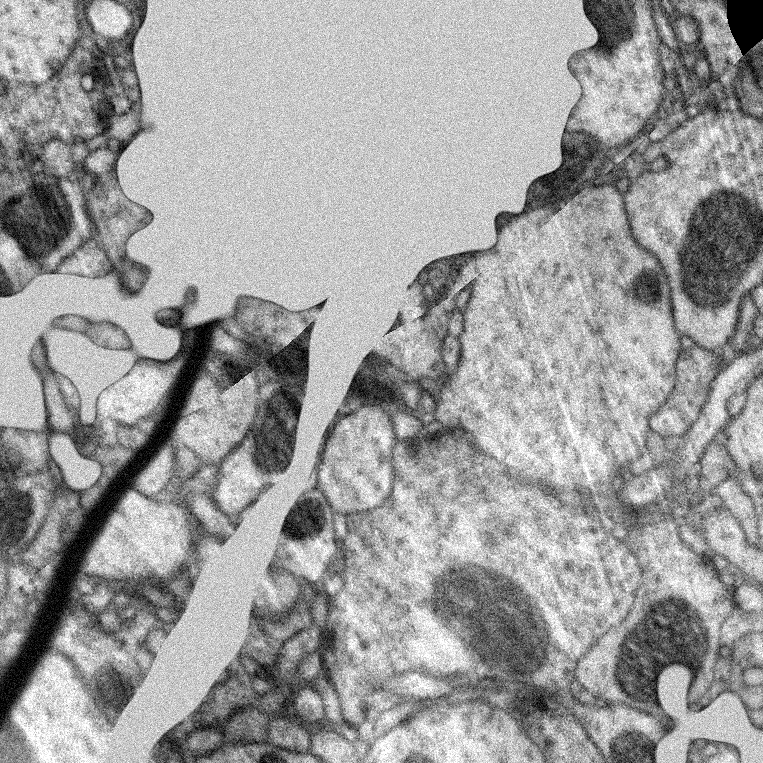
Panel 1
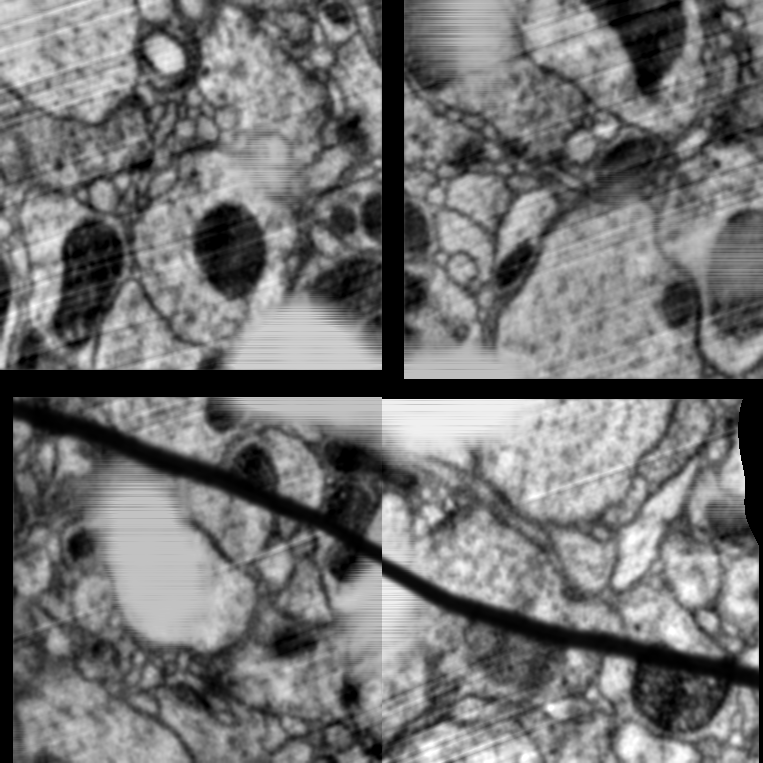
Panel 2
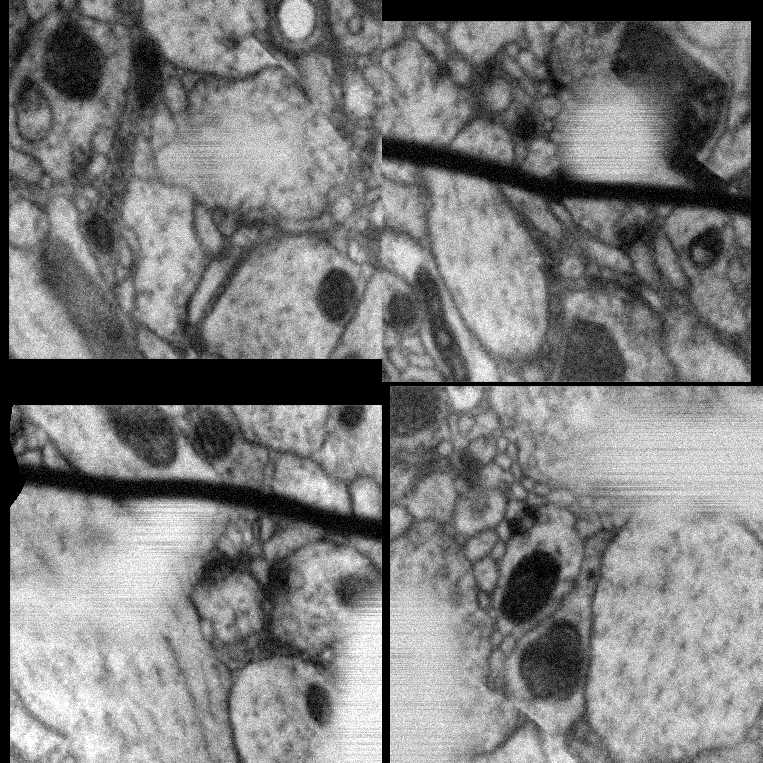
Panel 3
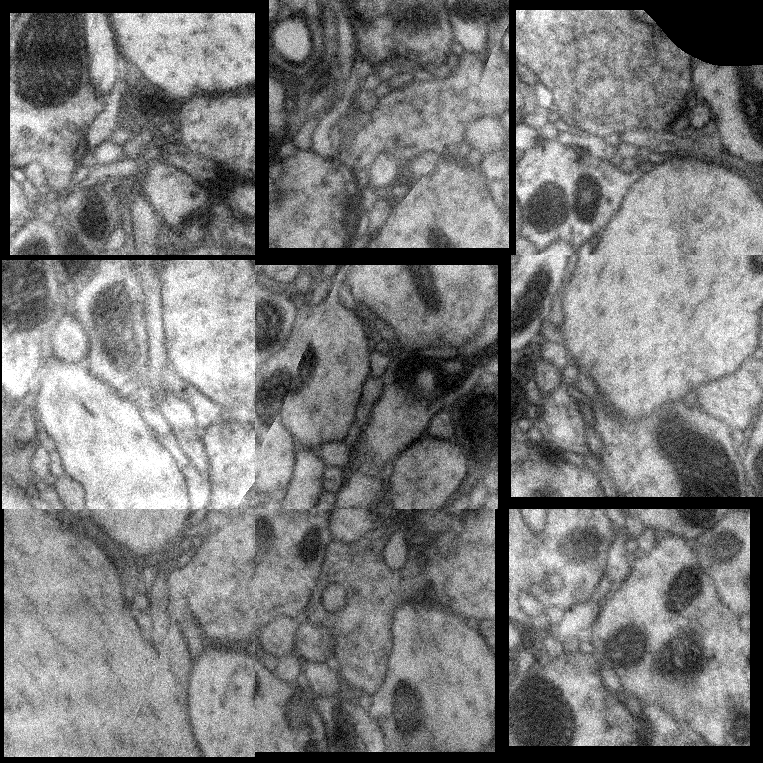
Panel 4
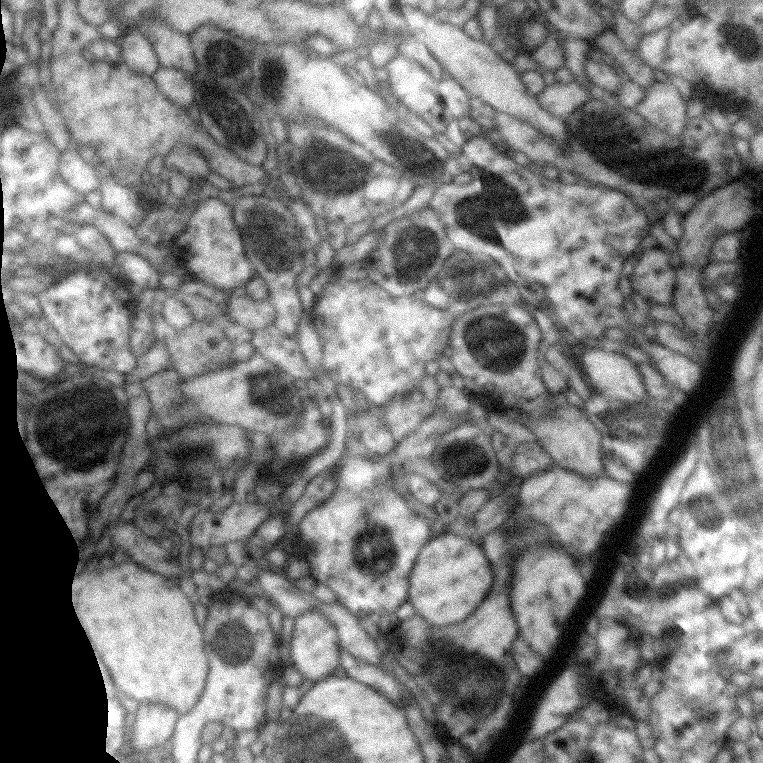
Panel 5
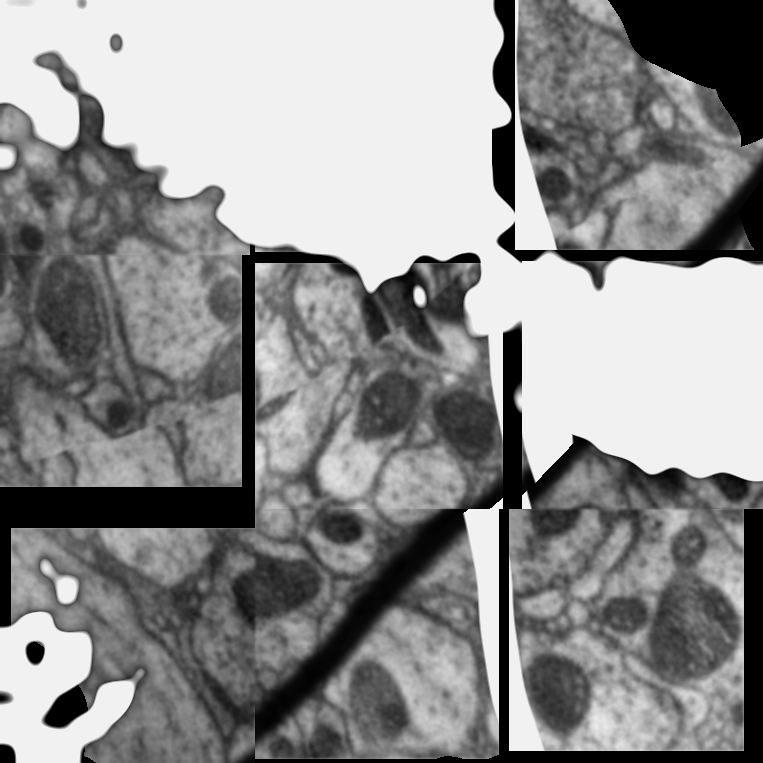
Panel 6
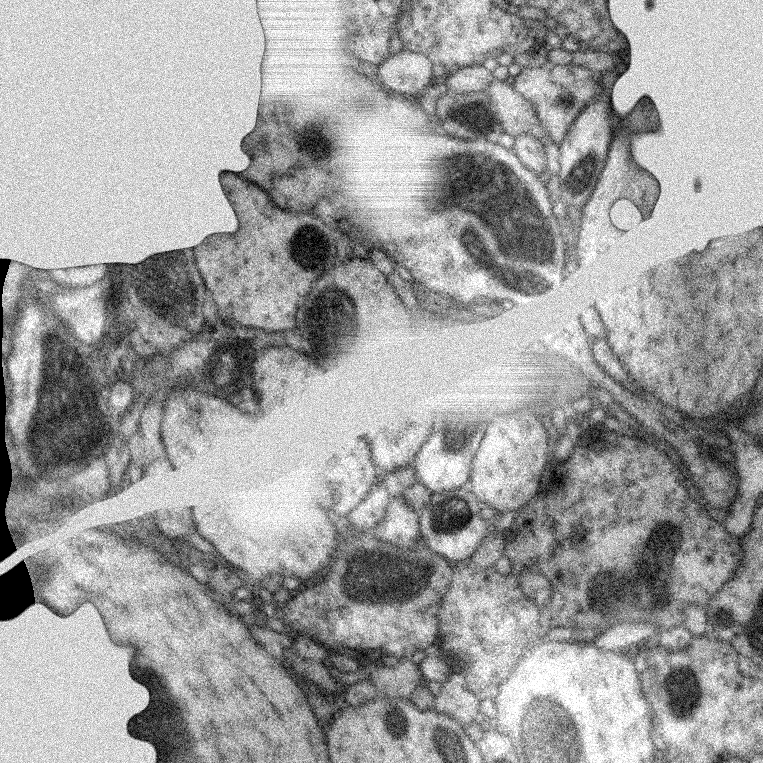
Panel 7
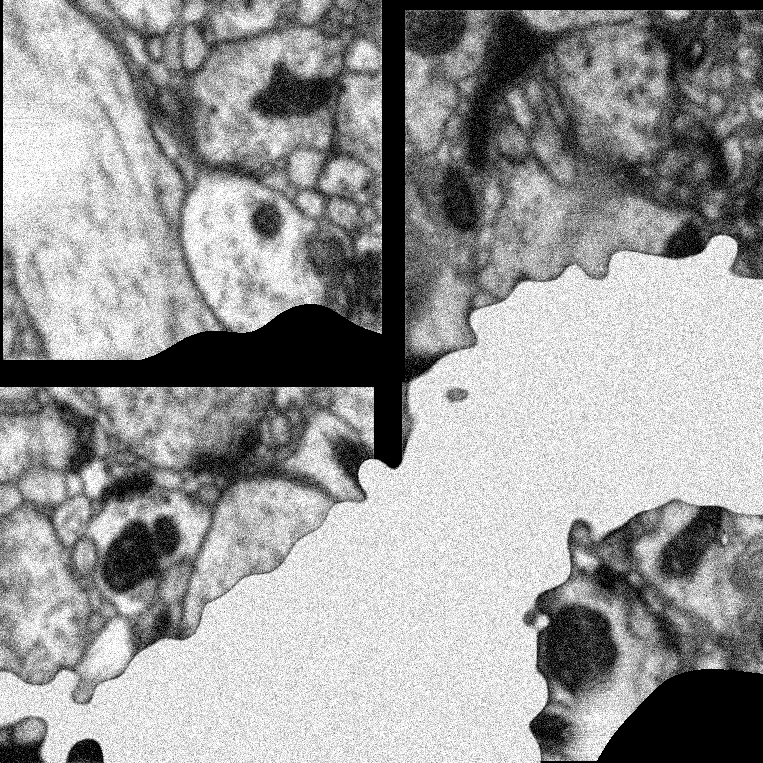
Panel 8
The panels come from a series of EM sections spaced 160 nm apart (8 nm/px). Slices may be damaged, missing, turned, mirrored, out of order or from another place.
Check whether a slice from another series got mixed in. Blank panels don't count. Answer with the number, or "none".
5

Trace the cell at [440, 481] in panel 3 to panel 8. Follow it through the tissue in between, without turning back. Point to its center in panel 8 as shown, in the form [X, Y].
[41, 486]

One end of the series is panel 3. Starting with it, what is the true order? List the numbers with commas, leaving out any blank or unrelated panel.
3, 8, 4, 6, 7, 2, 1

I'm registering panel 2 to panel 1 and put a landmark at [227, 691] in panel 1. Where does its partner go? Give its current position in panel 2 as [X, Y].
[272, 745]

